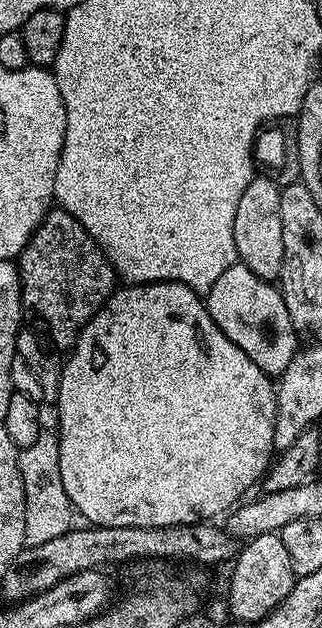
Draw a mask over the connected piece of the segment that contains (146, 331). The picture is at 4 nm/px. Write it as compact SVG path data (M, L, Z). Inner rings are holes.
M175 282L158 284L131 284L121 286L89 319L81 336L64 361L59 382L57 427L55 433L59 448L59 475L76 515L82 516L86 525L94 528L126 528L127 526L183 526L212 521L212 516L224 517L242 499L244 492L258 487L259 481L269 471L275 449L275 414L277 393L274 381L211 318L202 297L187 286Z

